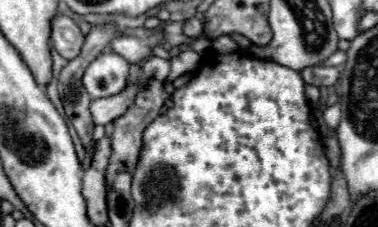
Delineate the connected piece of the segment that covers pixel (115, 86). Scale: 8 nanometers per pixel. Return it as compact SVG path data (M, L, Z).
M112 51L100 53L84 73L84 87L92 99L110 97L126 87L128 61Z

